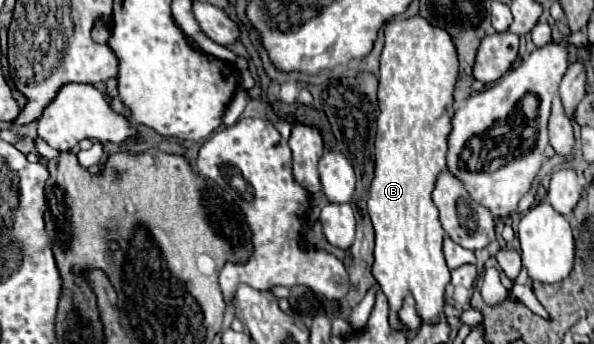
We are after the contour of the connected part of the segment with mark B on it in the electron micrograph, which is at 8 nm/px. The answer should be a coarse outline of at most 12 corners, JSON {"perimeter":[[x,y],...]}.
{"perimeter":[[424,16],[380,56],[372,274],[390,324],[436,322],[450,270],[432,202],[458,54]]}

